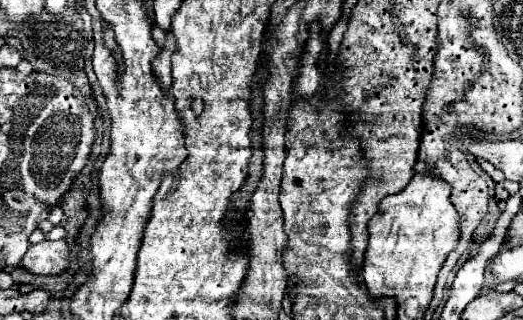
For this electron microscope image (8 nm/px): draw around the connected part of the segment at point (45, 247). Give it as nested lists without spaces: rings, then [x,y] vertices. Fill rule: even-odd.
[[[41,241],[29,247],[19,265],[33,275],[57,275],[67,269],[69,259],[65,241]]]

